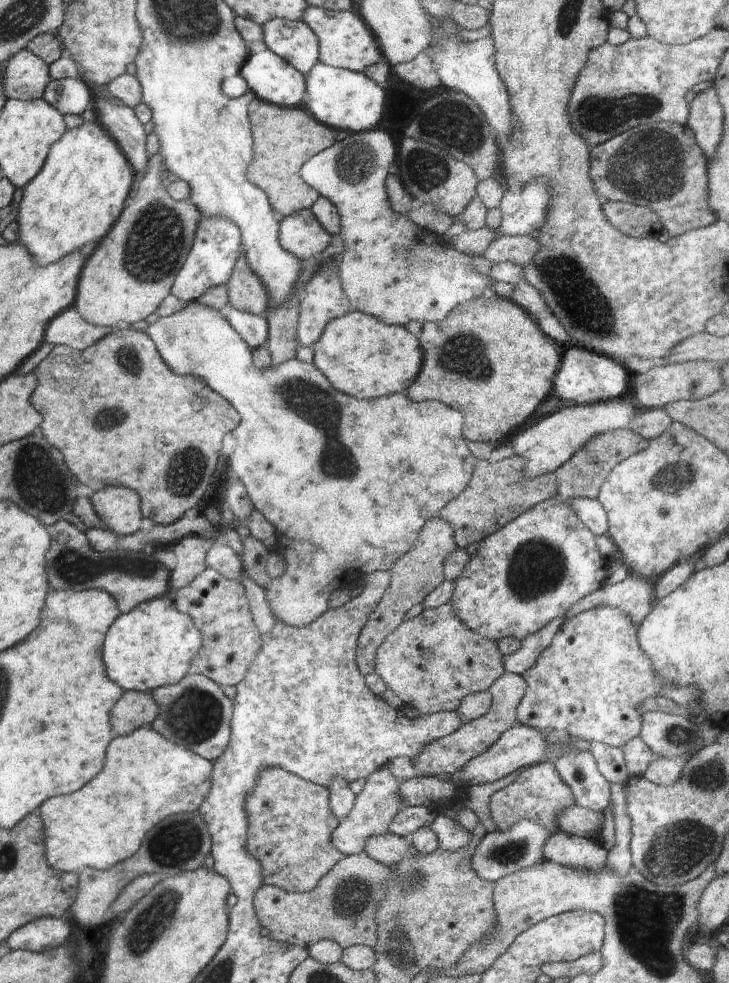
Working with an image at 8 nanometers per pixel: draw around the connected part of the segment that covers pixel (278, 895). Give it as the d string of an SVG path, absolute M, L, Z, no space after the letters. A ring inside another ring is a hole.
M365 851L357 855L346 855L320 878L310 892L289 893L277 886L263 884L254 895L254 910L261 926L270 930L270 937L290 947L309 949L320 939L330 939L343 949L364 945L374 950L379 938L375 914L380 902L385 898L384 884L390 870L391 867L372 860Z

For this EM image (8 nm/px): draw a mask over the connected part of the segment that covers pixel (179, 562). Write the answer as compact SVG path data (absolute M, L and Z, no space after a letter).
M188 535L174 545L176 567L170 572L169 586L172 593L188 586L207 566L209 544L198 535Z

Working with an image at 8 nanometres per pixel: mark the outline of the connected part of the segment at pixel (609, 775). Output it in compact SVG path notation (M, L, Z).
M590 741L589 753L594 757L600 774L609 783L624 783L628 779L623 749L598 741Z

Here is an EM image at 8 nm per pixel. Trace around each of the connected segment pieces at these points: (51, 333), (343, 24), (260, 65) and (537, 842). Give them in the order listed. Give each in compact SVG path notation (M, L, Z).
M70 306L51 320L48 328L48 342L81 351L106 336L111 330L105 326L94 326L86 322L79 312Z
M308 5L301 16L317 36L319 61L324 64L362 73L374 61L383 58L373 33L358 14L347 11L329 11Z
M263 40L251 42L247 47L249 55L241 68L241 75L247 83L248 89L262 101L266 100L271 104L290 108L302 107L306 92L306 76L277 54L268 50Z
M521 820L507 831L496 830L486 833L477 845L474 856L470 858L471 867L482 880L495 883L506 875L511 875L544 859L542 845L550 835L558 831L560 831L560 828L555 827L550 831L538 823Z

